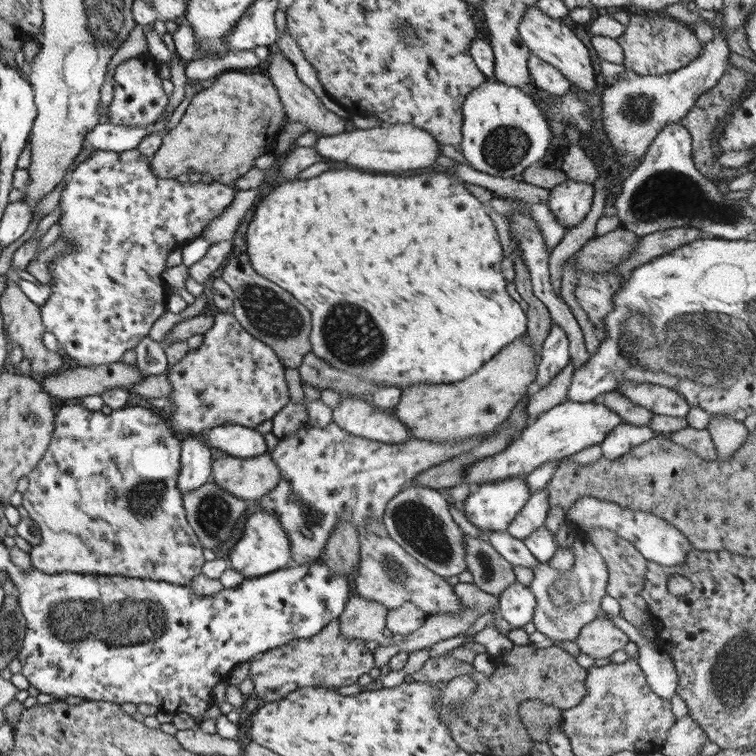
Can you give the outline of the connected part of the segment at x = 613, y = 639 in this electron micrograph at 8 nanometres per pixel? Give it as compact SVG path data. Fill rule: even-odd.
M596 618L582 627L575 638L581 652L593 658L610 658L616 651L624 650L629 636L606 618Z

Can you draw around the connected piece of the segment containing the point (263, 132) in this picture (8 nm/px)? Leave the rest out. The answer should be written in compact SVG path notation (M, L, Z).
M239 70L225 71L213 80L213 83L210 87L203 88L201 91L196 93L190 104L188 104L185 114L182 116L180 122L178 122L178 125L176 125L174 129L163 133L161 147L149 160L151 170L155 172L155 175L158 178L178 178L180 174L192 174L192 172L196 172L196 174L201 175L210 174L210 178L212 178L212 180L216 180L220 183L231 183L235 178L238 178L248 169L254 167L256 158L258 158L260 155L263 155L264 153L271 153L276 136L279 134L280 130L289 124L290 122L288 120L288 115L286 115L286 112L283 109L283 104L281 98L278 96L277 88L274 86L274 83L269 76L266 74L262 75L262 73L246 74Z

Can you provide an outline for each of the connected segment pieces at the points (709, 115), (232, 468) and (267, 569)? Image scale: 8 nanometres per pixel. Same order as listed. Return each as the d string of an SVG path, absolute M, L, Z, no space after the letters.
M729 65L725 73L720 77L718 84L707 90L704 94L701 94L694 103L694 106L689 110L689 113L681 120L682 127L691 134L691 155L698 172L703 174L707 179L719 180L719 185L721 180L721 186L740 176L740 170L734 167L723 167L719 163L719 157L716 155L712 142L714 142L714 138L717 135L716 132L720 130L722 122L728 118L730 110L736 106L743 89L750 84L751 76L748 73L737 69L733 65Z
M269 453L254 458L224 455L212 462L212 478L222 490L244 500L259 500L277 486L280 470Z
M257 511L246 519L244 533L231 550L230 569L241 572L245 578L256 578L286 569L292 560L289 536L279 518L266 511Z

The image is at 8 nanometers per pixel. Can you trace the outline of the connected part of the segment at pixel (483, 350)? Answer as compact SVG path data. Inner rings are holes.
M358 168L330 169L314 178L296 179L295 181L284 180L278 183L275 188L272 188L272 190L266 194L265 199L258 202L258 206L256 206L256 210L254 210L254 216L252 216L252 220L250 220L248 228L246 228L247 254L256 272L260 273L270 282L275 282L278 286L286 289L291 295L294 294L296 300L300 301L311 312L312 334L309 334L308 340L310 351L316 354L318 358L326 360L326 362L332 364L334 368L345 370L353 375L358 375L358 378L362 378L362 380L366 380L366 382L370 382L370 384L377 384L382 387L406 388L422 383L454 384L460 382L463 378L468 378L471 374L474 374L474 372L477 372L486 362L501 353L502 348L506 348L506 346L514 344L518 338L526 336L528 330L528 318L526 317L526 313L524 313L520 304L515 299L512 299L508 291L506 291L507 281L504 279L504 275L502 275L502 270L500 269L500 264L502 264L502 259L504 258L502 245L500 245L498 232L496 231L496 227L494 227L494 223L492 223L492 218L487 214L486 210L487 207L478 201L478 197L472 195L472 192L464 186L464 181L456 174L450 175L449 173L422 172L422 174L414 174L412 176L400 176L399 174L382 172L373 173L372 171ZM362 310L364 310L370 318L362 318Z

